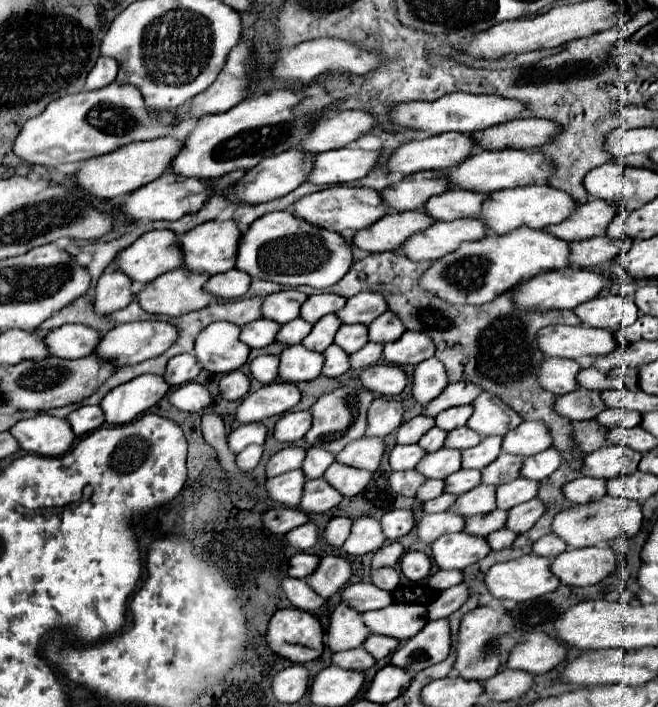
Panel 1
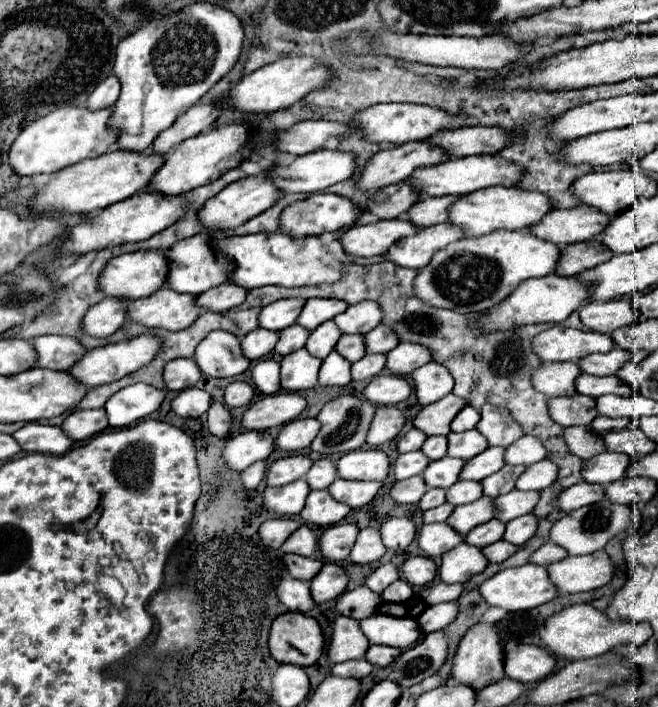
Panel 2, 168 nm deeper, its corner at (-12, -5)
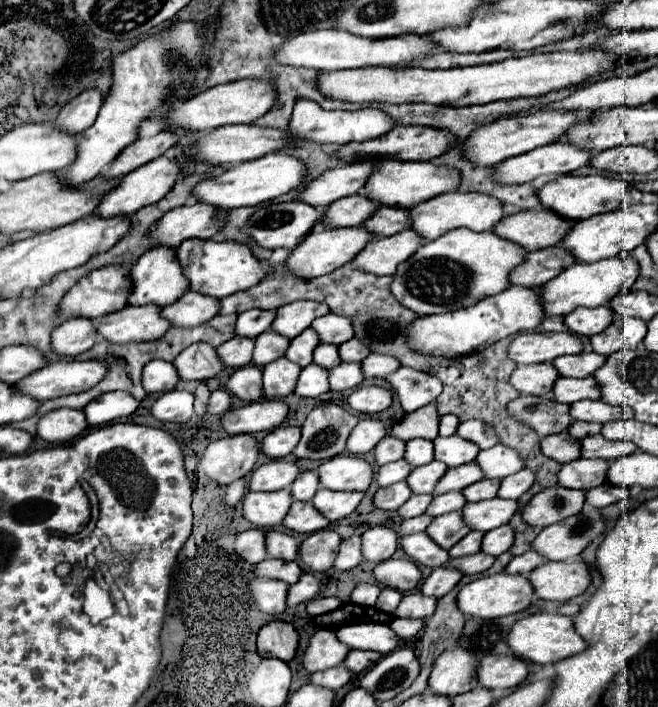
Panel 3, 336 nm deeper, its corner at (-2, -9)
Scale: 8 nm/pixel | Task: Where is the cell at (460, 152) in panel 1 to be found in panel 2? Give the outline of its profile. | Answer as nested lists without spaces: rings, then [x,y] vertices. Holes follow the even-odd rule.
[[[406,142],[392,150],[382,150],[374,154],[360,174],[356,188],[362,192],[372,192],[390,184],[404,182],[412,170],[426,166],[426,164],[438,164],[448,160],[444,150],[438,146],[432,146],[430,142]]]

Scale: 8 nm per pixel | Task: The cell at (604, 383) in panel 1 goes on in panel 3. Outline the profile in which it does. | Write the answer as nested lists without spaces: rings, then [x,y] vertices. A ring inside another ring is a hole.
[[[594,376],[588,378],[558,378],[554,384],[554,400],[574,404],[578,400],[598,400],[600,390]]]

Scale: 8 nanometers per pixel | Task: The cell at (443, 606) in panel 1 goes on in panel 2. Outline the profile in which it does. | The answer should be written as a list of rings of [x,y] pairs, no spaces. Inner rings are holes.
[[[448,602],[448,604],[436,604],[426,608],[416,622],[420,630],[428,634],[428,632],[444,630],[444,626],[448,626],[454,618],[456,618],[456,602]]]

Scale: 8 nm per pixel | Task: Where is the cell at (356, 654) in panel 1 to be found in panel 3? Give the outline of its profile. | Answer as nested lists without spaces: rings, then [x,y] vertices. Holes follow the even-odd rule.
[[[344,664],[336,666],[336,668],[330,668],[330,670],[322,670],[322,672],[314,672],[310,676],[310,682],[316,684],[316,686],[324,686],[324,688],[332,688],[332,690],[338,690],[342,688],[344,684],[348,684],[352,678],[352,672],[346,670]]]

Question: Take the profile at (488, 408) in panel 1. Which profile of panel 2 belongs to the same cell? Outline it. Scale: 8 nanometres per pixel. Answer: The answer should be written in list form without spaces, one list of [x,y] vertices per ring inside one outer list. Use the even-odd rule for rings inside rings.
[[[484,404],[480,410],[480,422],[476,424],[476,430],[480,434],[486,436],[486,440],[490,442],[490,446],[506,446],[506,422],[502,418],[502,414],[498,412],[496,406],[488,406]]]

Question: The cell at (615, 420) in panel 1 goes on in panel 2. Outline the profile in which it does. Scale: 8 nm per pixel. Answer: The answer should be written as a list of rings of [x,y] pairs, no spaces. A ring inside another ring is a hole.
[[[596,416],[590,424],[590,428],[596,432],[596,434],[606,434],[610,430],[622,430],[622,428],[628,428],[628,418],[608,418],[608,416]]]

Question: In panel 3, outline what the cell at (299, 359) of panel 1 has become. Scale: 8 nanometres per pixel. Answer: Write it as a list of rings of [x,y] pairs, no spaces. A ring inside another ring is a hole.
[[[278,358],[262,368],[266,398],[284,398],[294,392],[302,368],[288,358]]]

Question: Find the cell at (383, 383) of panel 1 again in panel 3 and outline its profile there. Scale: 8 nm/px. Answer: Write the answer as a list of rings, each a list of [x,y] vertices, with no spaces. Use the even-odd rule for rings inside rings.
[[[360,386],[350,394],[348,404],[358,414],[378,414],[392,404],[392,392],[382,386]]]

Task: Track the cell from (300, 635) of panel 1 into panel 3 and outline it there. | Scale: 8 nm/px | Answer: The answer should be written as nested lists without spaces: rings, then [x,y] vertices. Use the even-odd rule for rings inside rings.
[[[272,620],[258,632],[258,654],[262,658],[278,658],[290,662],[298,650],[298,632],[292,624]]]

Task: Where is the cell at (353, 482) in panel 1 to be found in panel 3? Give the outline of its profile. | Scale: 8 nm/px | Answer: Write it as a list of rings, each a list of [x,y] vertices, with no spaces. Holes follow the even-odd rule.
[[[318,490],[312,498],[312,504],[328,518],[328,520],[340,520],[346,518],[356,510],[360,504],[364,492],[330,492],[330,490]]]

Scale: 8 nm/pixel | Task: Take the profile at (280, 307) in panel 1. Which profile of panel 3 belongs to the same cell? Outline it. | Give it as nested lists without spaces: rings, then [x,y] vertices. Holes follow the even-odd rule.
[[[246,310],[238,316],[238,322],[236,322],[236,334],[238,336],[248,336],[248,338],[256,338],[260,336],[262,332],[270,330],[272,322],[276,318],[276,312],[274,310]]]

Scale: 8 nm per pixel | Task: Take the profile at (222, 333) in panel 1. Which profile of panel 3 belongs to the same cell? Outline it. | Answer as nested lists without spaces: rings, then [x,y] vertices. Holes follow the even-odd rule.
[[[206,342],[192,344],[186,350],[182,350],[176,356],[174,366],[182,380],[198,380],[198,382],[210,380],[224,370],[224,364],[218,358],[216,348]]]

